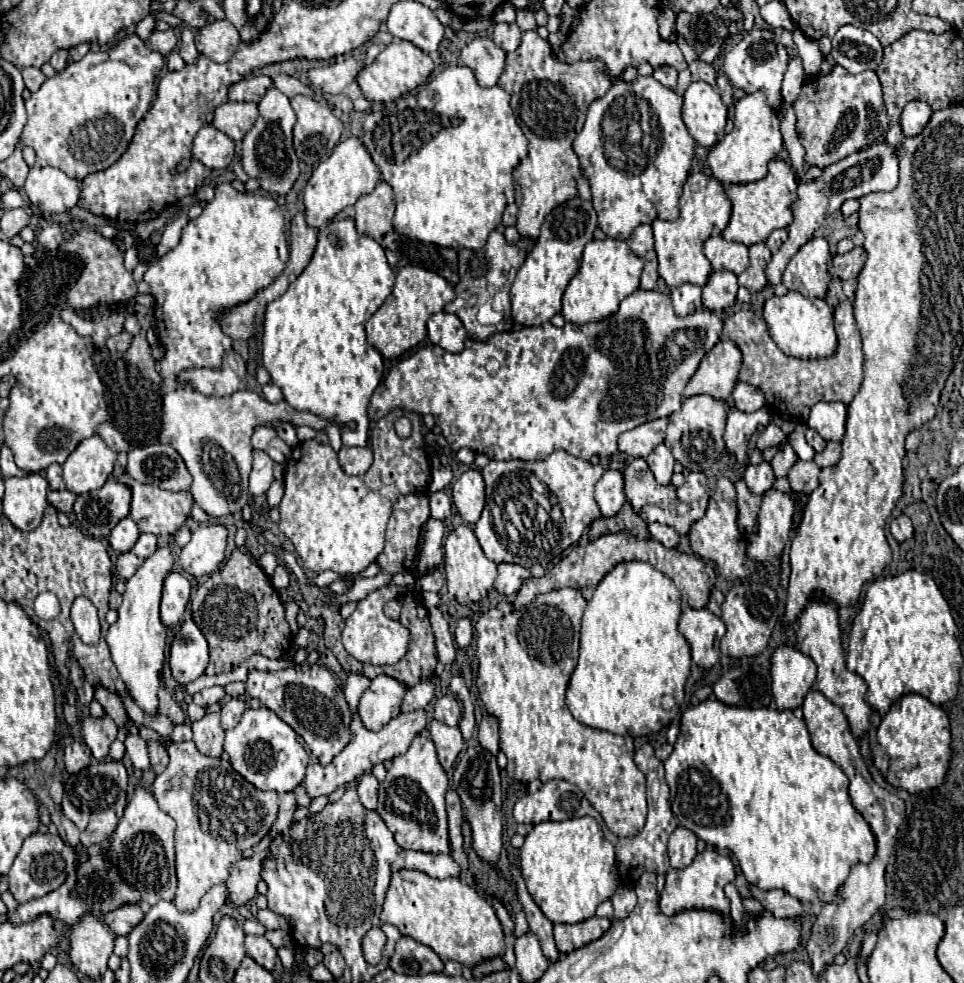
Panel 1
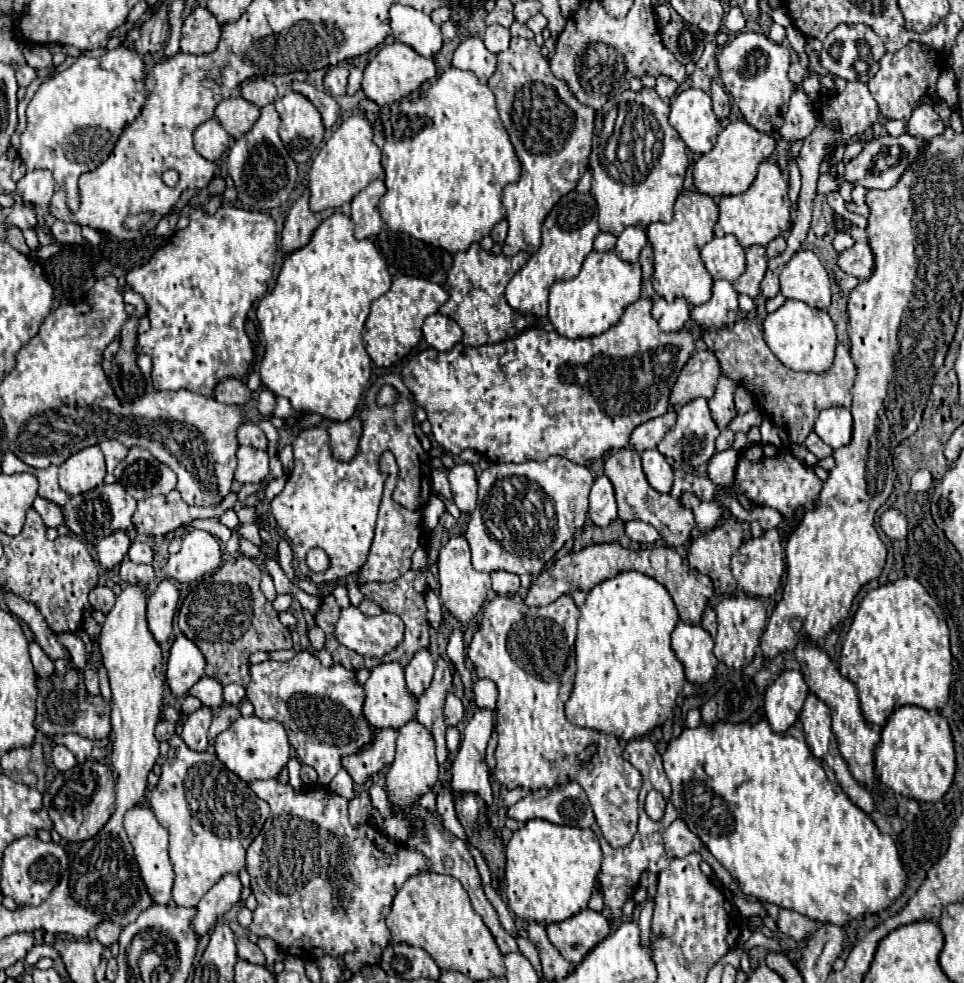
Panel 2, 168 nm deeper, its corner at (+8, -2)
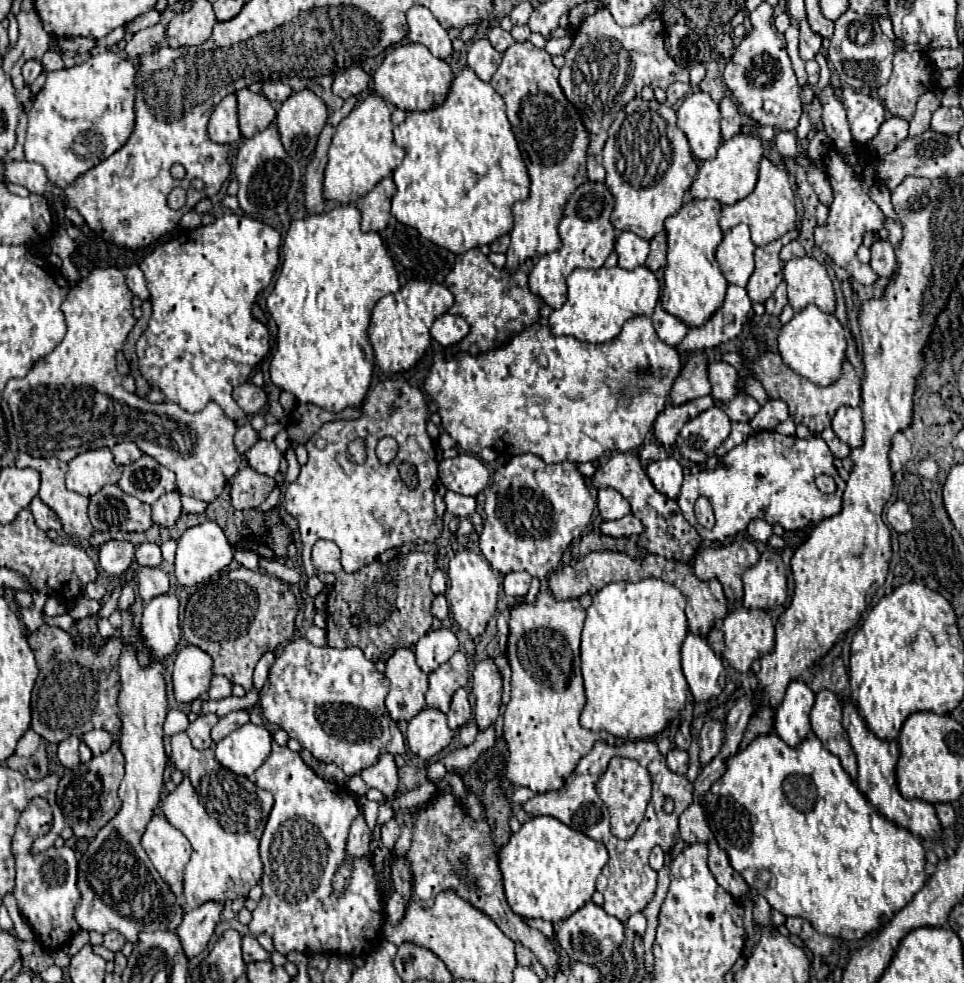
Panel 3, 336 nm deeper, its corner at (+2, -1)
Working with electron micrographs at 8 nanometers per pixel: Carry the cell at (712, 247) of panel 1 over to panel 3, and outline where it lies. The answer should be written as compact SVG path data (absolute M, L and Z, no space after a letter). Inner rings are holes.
M746 224L728 230L716 248L716 260L722 276L736 286L746 286L754 272L754 244Z

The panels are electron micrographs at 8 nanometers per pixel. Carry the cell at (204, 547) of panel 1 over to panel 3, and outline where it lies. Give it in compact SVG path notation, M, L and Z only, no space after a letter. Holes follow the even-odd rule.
M202 522L182 534L178 540L178 550L176 550L176 564L174 564L174 574L180 584L184 586L196 586L198 582L214 576L222 568L226 568L234 558L234 548L230 546L224 530L216 522Z

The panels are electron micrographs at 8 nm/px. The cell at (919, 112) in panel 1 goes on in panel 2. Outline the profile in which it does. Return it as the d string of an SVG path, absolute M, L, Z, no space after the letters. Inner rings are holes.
M930 105L916 107L916 111L912 113L912 117L908 121L908 133L918 139L924 139L924 141L930 141L930 139L942 135L944 127L946 127L944 119L940 119L940 115Z

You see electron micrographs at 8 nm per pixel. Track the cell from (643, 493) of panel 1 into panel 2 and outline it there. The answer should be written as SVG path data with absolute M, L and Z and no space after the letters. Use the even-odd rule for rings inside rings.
M624 447L620 451L616 451L614 455L610 455L604 463L604 475L612 481L614 491L616 491L616 501L618 501L618 517L622 521L632 521L632 519L640 519L644 523L654 525L654 529L660 533L660 537L664 539L664 543L668 547L680 547L686 545L690 541L692 529L694 529L694 515L692 511L684 509L680 505L678 499L674 499L672 495L664 495L658 493L656 489L650 487L650 483L646 481L646 475L642 471L642 463L640 463L640 453Z

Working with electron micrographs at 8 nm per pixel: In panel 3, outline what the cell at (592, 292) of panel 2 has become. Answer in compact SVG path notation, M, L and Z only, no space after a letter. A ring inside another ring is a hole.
M620 266L614 268L598 268L598 270L574 270L566 278L568 296L562 308L550 314L550 328L554 336L574 336L582 342L608 342L612 340L622 324L638 314L650 316L658 296L660 284L646 266L638 266L634 270L624 270Z

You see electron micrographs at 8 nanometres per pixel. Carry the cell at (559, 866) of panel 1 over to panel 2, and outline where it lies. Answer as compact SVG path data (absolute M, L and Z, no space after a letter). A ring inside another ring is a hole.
M530 819L522 829L514 831L506 845L506 895L508 907L516 917L536 923L558 923L586 909L592 891L598 887L598 871L602 865L602 849L592 829L556 825L544 819Z

